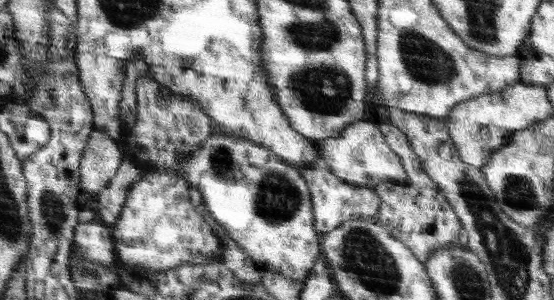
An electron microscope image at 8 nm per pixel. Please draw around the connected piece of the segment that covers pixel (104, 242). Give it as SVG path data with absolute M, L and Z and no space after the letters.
M95 220L79 223L75 228L76 251L90 260L105 267L112 266L114 262L114 243L110 234L110 226Z

